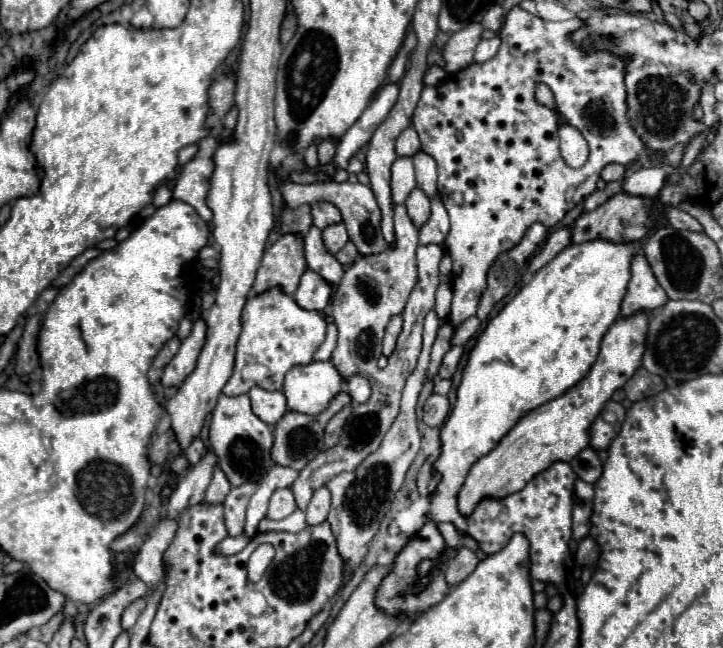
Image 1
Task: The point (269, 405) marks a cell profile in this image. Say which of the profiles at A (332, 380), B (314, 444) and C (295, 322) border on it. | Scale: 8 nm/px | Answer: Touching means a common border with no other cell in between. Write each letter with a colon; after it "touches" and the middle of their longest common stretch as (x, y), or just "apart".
A: touches (285, 399)
B: touches (280, 419)
C: touches (264, 388)

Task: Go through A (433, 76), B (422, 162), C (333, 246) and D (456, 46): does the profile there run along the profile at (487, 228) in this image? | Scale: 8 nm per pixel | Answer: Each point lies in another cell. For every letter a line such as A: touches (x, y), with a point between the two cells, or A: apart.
A: touches (437, 83)
B: touches (436, 167)
C: apart
D: touches (459, 69)

